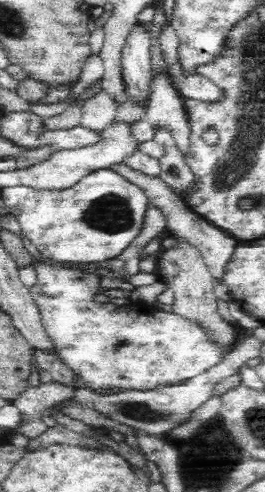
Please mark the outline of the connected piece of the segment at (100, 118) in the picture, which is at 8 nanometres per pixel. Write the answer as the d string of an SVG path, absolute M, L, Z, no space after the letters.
M101 91L101 93L91 96L85 103L79 126L84 127L87 131L100 134L115 121L115 117L117 117L116 103Z

